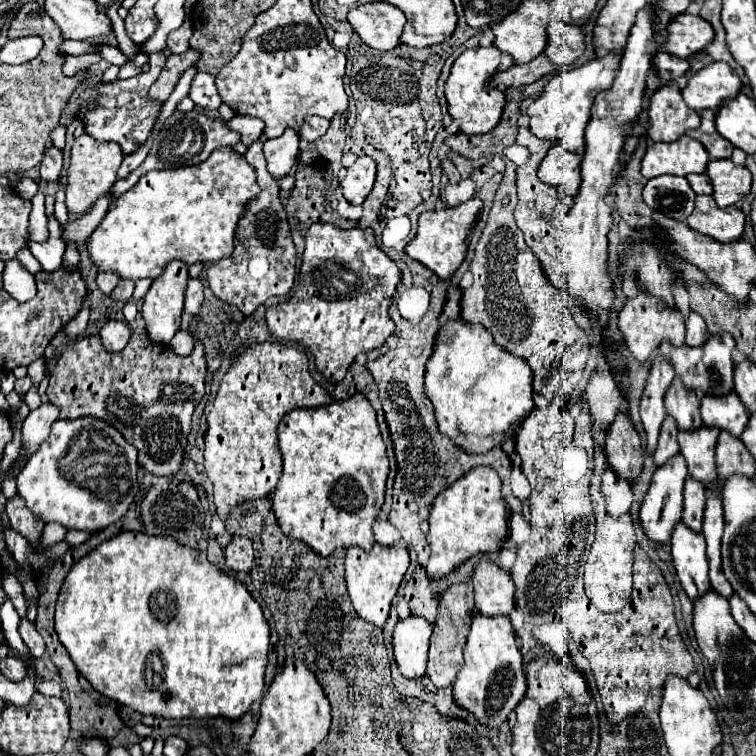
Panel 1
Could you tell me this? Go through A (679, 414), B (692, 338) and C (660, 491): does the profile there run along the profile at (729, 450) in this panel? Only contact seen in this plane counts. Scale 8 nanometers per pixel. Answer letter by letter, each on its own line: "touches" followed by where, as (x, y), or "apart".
A: apart
B: apart
C: apart

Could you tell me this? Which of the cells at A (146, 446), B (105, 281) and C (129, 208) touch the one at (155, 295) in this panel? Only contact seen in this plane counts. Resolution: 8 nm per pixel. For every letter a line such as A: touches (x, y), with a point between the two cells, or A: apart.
A: touches (152, 340)
B: apart
C: touches (171, 261)

